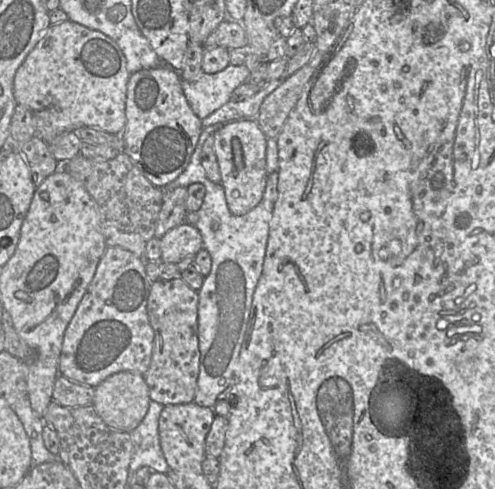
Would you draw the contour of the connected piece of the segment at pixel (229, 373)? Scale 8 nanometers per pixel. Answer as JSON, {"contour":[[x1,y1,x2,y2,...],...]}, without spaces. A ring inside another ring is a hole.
{"contour":[[197,144,188,166,171,183,170,188,187,188,193,183,202,183,206,188,202,206,197,211,195,227,201,233,203,249,209,252,212,266,197,291,200,362,194,403,212,408,217,396,233,385,235,364,244,340,253,294,263,271,271,220,278,197,278,182,266,182,261,201,248,213,240,216,232,214,222,184,209,180,202,167,203,144],[214,222,219,224,215,231,212,229]]}

